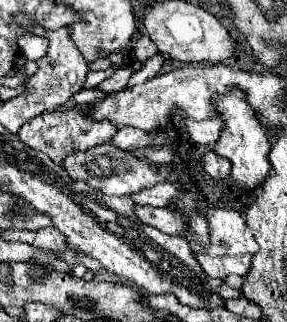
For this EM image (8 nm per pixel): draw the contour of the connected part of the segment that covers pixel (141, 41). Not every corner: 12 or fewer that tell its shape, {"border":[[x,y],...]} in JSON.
{"border":[[147,35],[135,41],[137,59],[145,61],[157,53],[157,47]]}

